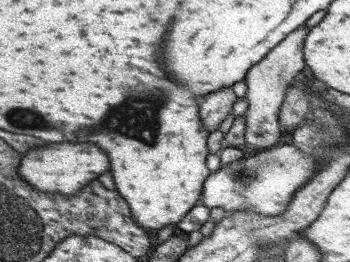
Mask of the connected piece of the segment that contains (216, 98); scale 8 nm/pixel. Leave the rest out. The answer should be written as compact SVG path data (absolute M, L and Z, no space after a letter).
M232 86L218 88L214 92L208 92L198 102L198 121L206 132L214 132L220 127L220 123L228 116L232 104L237 100Z

